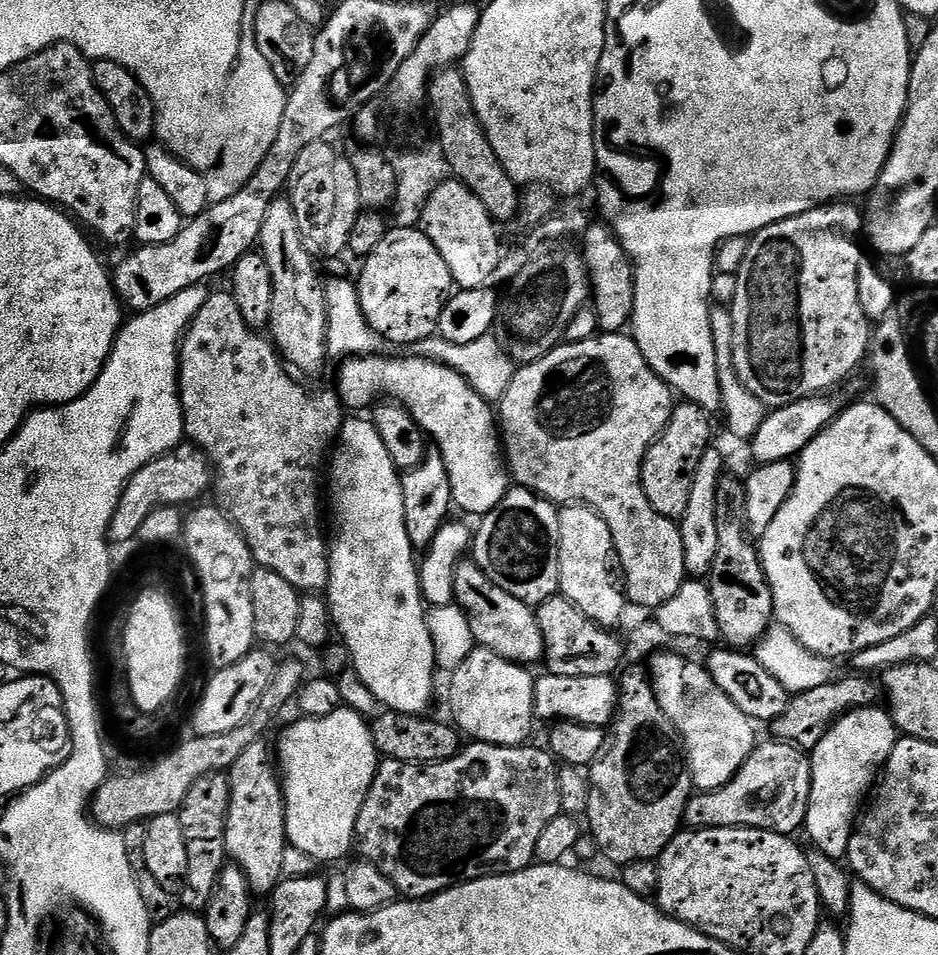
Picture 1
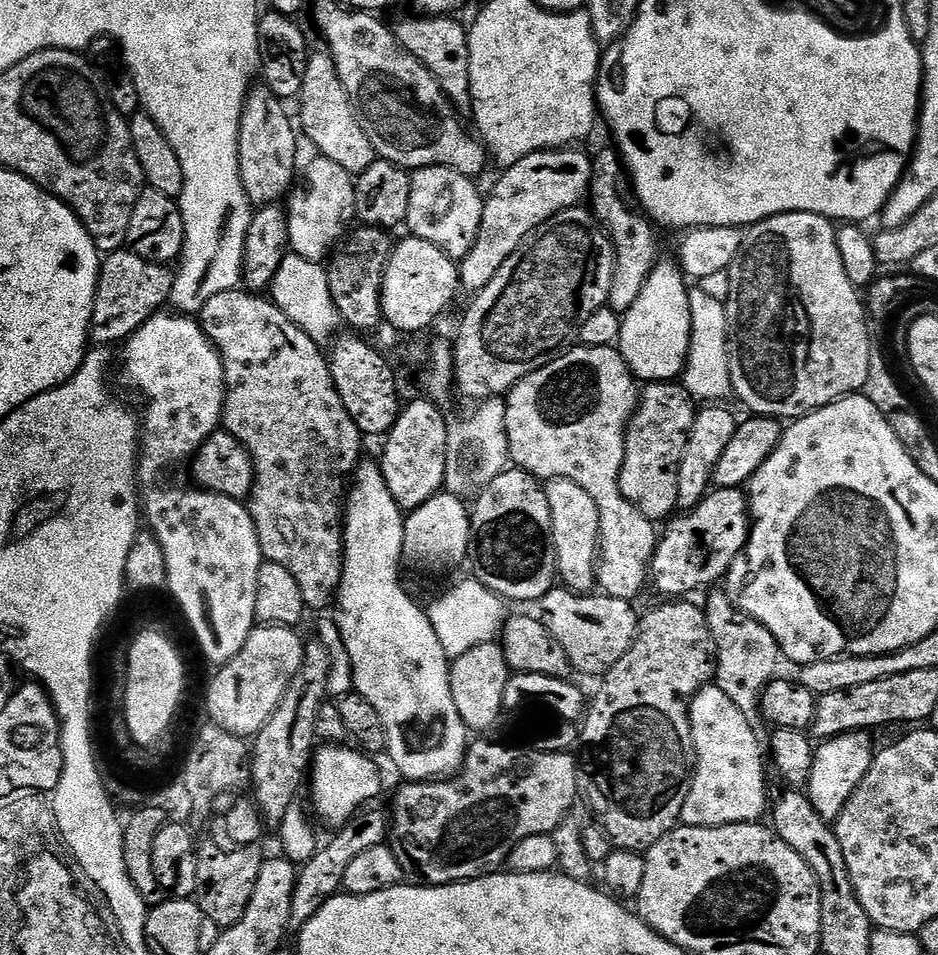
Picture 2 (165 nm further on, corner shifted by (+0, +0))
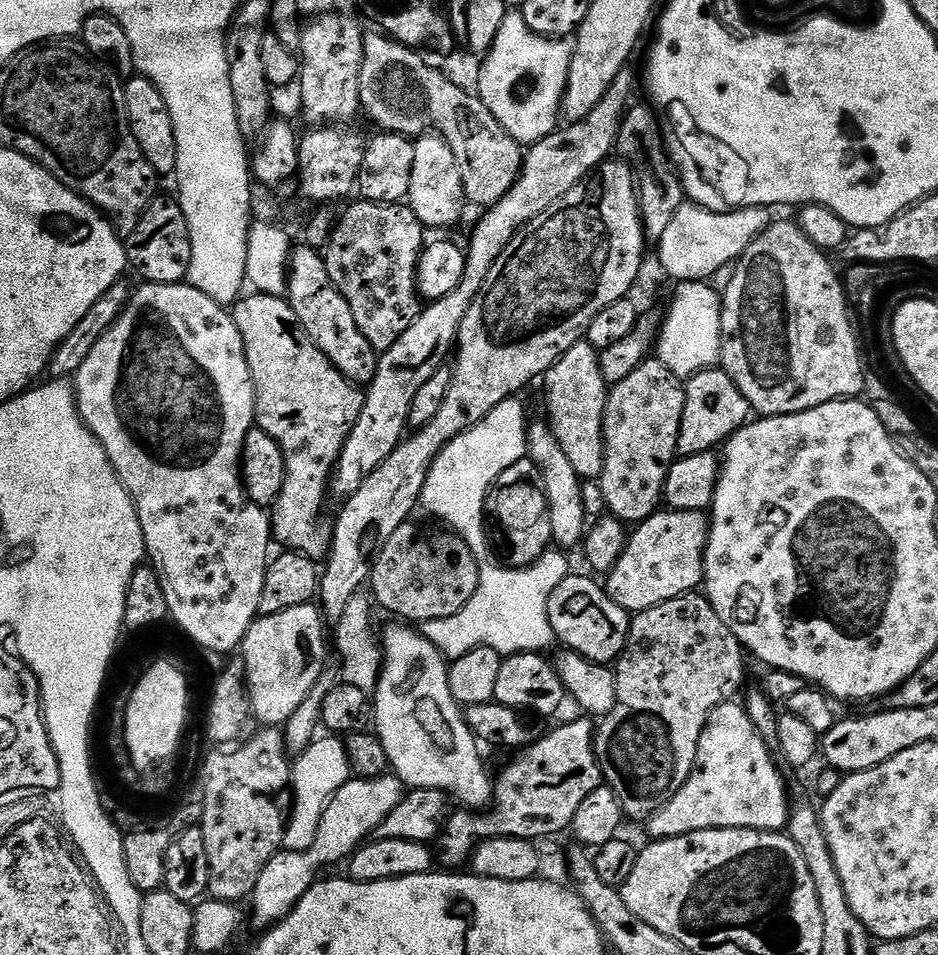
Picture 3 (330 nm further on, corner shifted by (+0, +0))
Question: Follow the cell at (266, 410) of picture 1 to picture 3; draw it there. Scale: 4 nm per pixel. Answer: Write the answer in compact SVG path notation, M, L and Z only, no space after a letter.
M261 294L241 295L231 305L232 321L238 326L238 334L242 334L242 346L246 354L246 362L250 366L250 374L256 391L255 427L261 428L282 450L282 458L286 462L286 478L282 482L282 490L278 498L270 506L272 521L272 539L281 549L289 552L300 552L317 562L323 561L332 549L332 524L324 516L324 499L329 499L332 474L336 470L336 459L342 454L342 446L346 446L346 438L350 430L358 422L358 414L362 414L364 392L337 370L310 342L306 330L298 322L298 314L288 305L284 296L265 296Z

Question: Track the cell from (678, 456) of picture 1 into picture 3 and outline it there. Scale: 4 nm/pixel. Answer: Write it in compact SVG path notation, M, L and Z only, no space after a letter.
M659 358L643 360L628 377L622 378L622 382L611 385L608 389L608 401L606 402L606 410L604 411L604 461L602 462L602 470L598 477L598 483L600 483L600 496L604 499L605 506L608 507L607 511L625 526L641 524L643 520L651 518L661 507L664 483L668 477L668 471L673 462L678 459L676 447L678 446L678 430L682 426L682 406L686 406L684 384L677 376L670 374L670 370Z

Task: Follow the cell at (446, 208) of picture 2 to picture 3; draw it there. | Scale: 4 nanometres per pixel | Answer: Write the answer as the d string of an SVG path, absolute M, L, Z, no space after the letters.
M425 134L415 141L414 174L410 174L410 190L407 205L418 214L425 229L448 228L460 218L460 211L466 208L464 183L460 167L454 158L454 150L439 134Z

